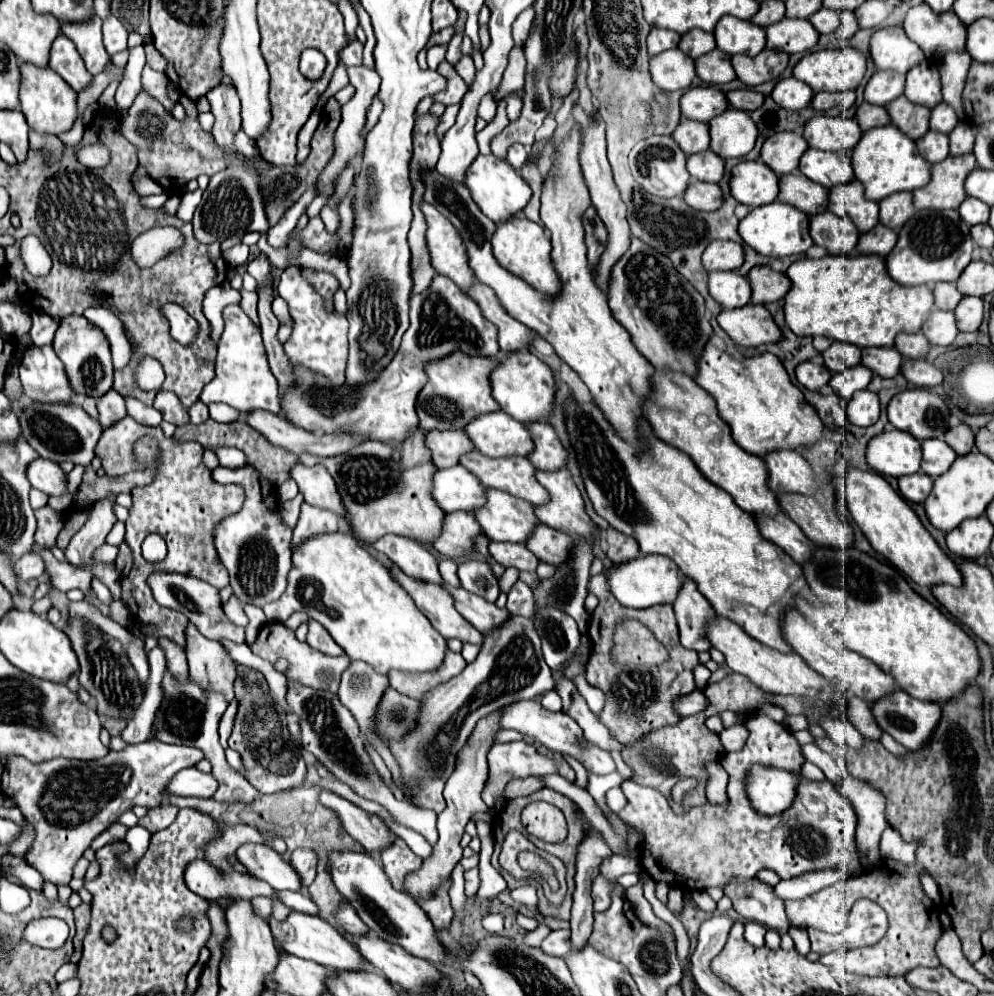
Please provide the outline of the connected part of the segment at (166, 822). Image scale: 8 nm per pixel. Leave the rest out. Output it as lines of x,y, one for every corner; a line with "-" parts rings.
161,804
157,808
151,808
143,818
139,818
137,824
143,826
143,828
147,828
151,834
155,834
155,832
171,826
173,820
175,820
175,816
177,816
177,812
179,812
177,806

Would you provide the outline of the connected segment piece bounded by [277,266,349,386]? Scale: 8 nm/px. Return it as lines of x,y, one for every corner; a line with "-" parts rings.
287,268
281,274
277,294
289,304
291,316
295,320
289,340
283,344
287,358
293,366
303,366
315,374
325,376
333,386
345,384
345,364
347,364
347,318
323,310
323,300
315,294
315,288
301,276
301,268

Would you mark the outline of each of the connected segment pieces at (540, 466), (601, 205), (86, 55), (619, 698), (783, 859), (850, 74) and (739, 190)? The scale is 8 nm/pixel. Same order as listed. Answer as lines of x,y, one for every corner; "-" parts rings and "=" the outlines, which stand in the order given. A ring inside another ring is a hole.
533,422
527,424
533,442
535,442
535,450
531,452
531,462
537,470
561,470
567,466
567,450
561,444
561,440
557,438
555,430
551,424
547,422
=
601,118
589,120
589,122
581,128
581,134
583,134
583,148
581,148
581,154
579,154
579,156
581,156
583,176
585,176
589,194
591,194
591,202
593,202
599,218
605,222
605,228
607,228
607,232
609,232
605,252
601,254
599,264
597,264
597,268
595,268
595,284
597,284
601,290
607,290
607,288
609,288
609,278
611,278
611,268
613,268
615,262
629,250
631,230
629,230
629,224
627,224
627,218
625,218
625,204
623,204
623,200
621,200
621,196
619,196
619,190
617,190
617,186
615,186
615,182
613,182
611,166
609,166
607,154
605,154
605,126
603,126
=
93,16
91,22
85,24
63,24
63,34
71,38
87,66
87,70
95,76
105,70
111,62
111,54
107,54
101,38
101,18
=
601,572
601,574
597,574
589,580
589,592
597,594
599,606
595,608
595,612
591,614
591,620
589,620
589,638
591,638
593,644
591,644
591,658
587,662
585,676
587,676
587,682
591,686
599,688
605,694
605,706
599,714
599,722
603,726
607,726
611,736
617,738
621,744
635,744
639,738
643,738
651,730
673,726
681,720
681,716
673,708
673,702
679,696
691,694
695,690
691,670
693,670
695,664
699,664
697,652
687,650
687,648
681,646
679,630
677,630
677,622
675,622
675,614
673,614
671,604
659,604
659,606
651,606
651,608
645,608
645,610
625,608
609,592
605,572
-
627,618
639,620
649,630
653,630
653,636
669,652
669,658
663,664
651,666
651,668
645,668
645,670
623,670
623,666
619,666
611,660
615,628
617,628
619,622
623,622
=
749,716
745,726
749,730
745,748
725,754
721,760
721,766
729,774
729,802
723,806
705,804
677,816
667,804
667,798
657,790
643,788
633,780
621,784
629,802
619,812
619,816
635,826
643,836
643,868
651,874
653,880
663,880
671,886
675,886
677,878
685,878
687,884
681,886
693,890
705,890
711,886
721,888
733,876
753,878
763,868
775,870
781,878
793,878
811,870
823,870
823,866
853,872
861,864
859,848
855,844
857,814
851,802
847,802
847,798
839,794
843,770
833,758
827,756
827,752
823,752
815,744
805,744
801,752
801,746
791,730
767,716
-
803,754
809,762
819,764
819,768
825,772
825,780
803,780
797,788
793,806
781,816
761,816
759,812
755,812
743,792
743,776
747,768
755,762
761,762
767,766
797,772
805,762
=
853,48
821,50
821,52
805,54
793,68
793,76
809,84
813,92
843,92
843,90
855,90
859,86
859,82
865,76
865,64
867,64
865,54
=
739,162
731,170
731,196
747,206
763,206
777,200
779,178
763,162

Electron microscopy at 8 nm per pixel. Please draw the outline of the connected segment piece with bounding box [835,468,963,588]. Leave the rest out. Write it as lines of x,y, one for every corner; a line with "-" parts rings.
849,468
847,474
835,476
837,498
845,498
849,512
857,526
863,530
875,552
883,554
893,566
907,574
915,584
933,588
937,584
963,586
963,576
953,560
937,546
933,536
925,530
917,514
909,504
887,484
887,480
875,472
863,472
859,468

